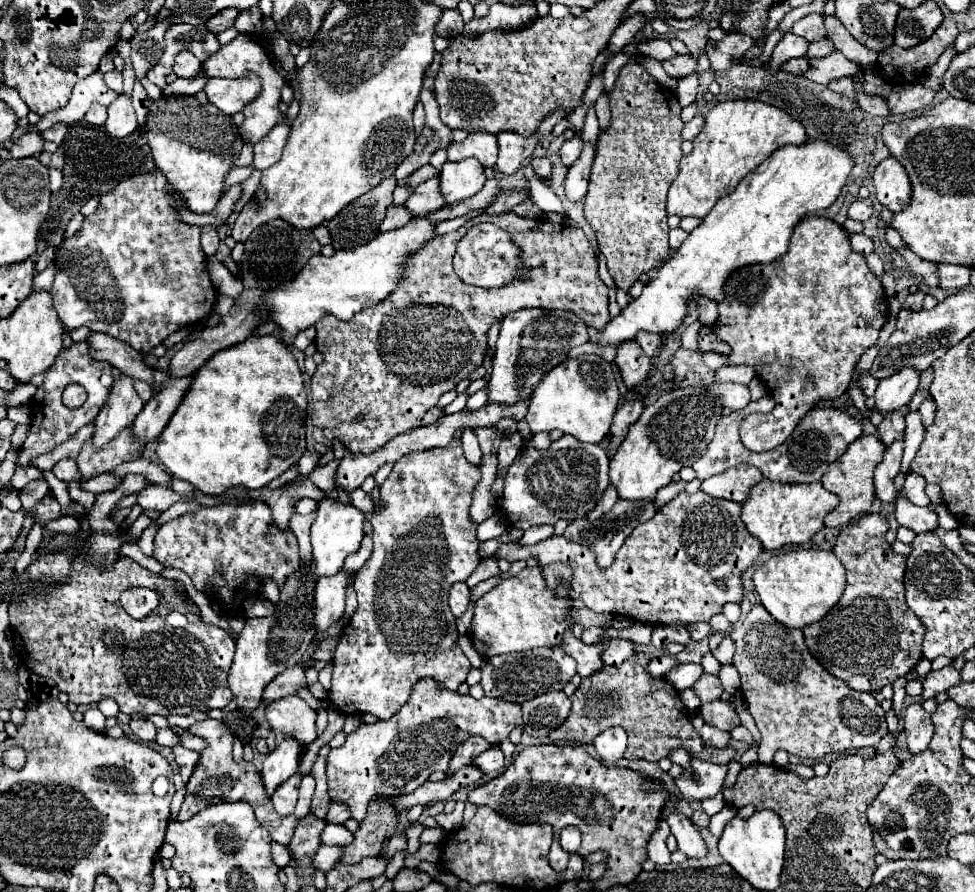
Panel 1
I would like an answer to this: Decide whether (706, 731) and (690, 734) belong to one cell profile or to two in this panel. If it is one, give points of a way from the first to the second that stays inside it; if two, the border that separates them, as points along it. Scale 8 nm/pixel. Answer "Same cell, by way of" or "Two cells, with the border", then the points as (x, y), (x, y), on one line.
Two cells, with the border (698, 731), (700, 733), (701, 739), (703, 739), (703, 741), (708, 746), (711, 746), (712, 748), (716, 747), (719, 749), (728, 746)

